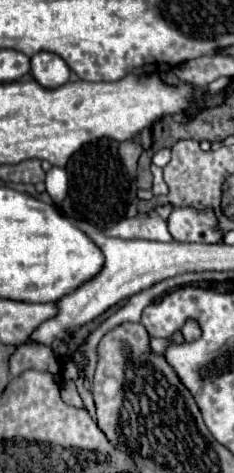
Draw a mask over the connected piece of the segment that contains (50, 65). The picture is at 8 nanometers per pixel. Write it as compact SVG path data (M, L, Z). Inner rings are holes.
M42 51L42 53L36 53L32 59L32 77L44 87L44 89L56 89L56 87L62 87L64 83L68 83L70 79L70 69L68 65L64 63L62 57L58 57L56 53L48 53L48 51Z

